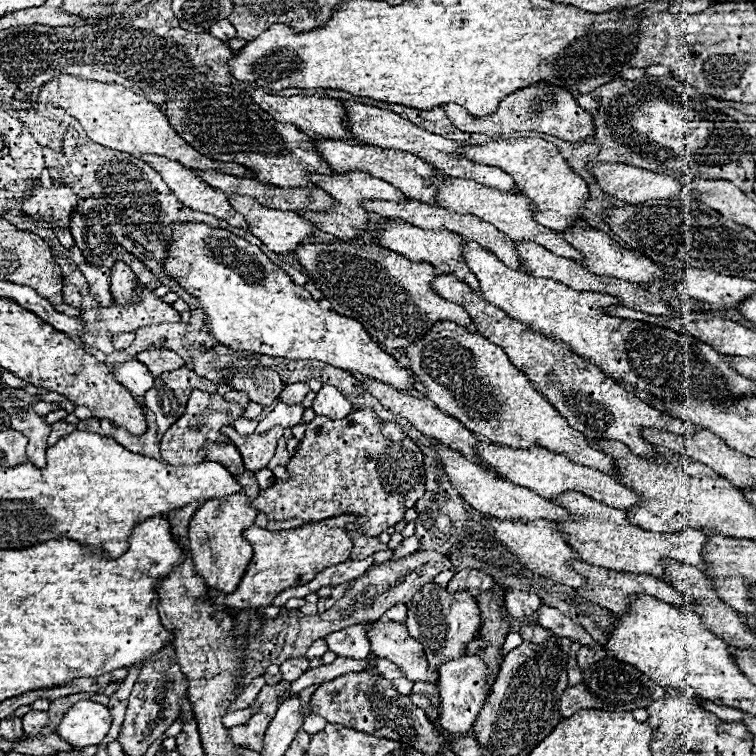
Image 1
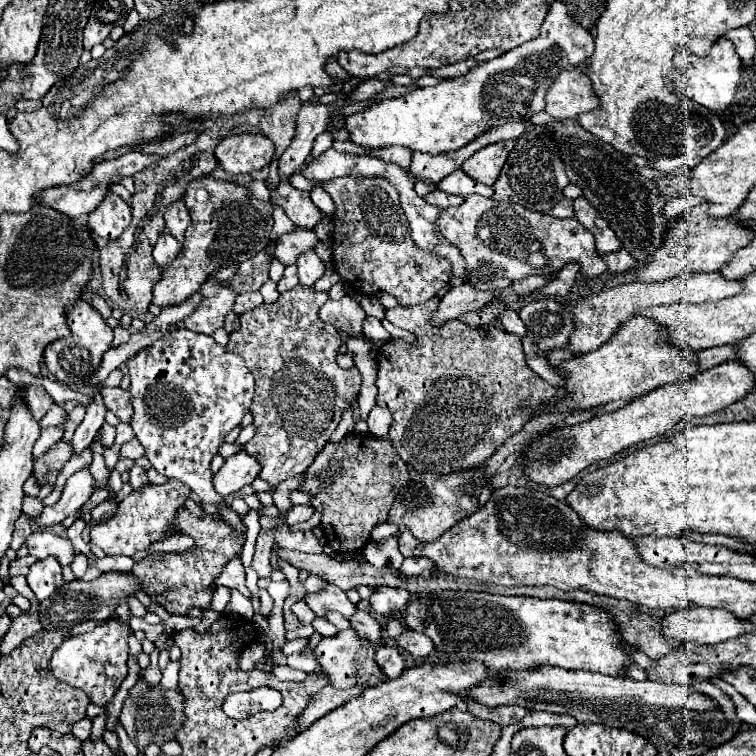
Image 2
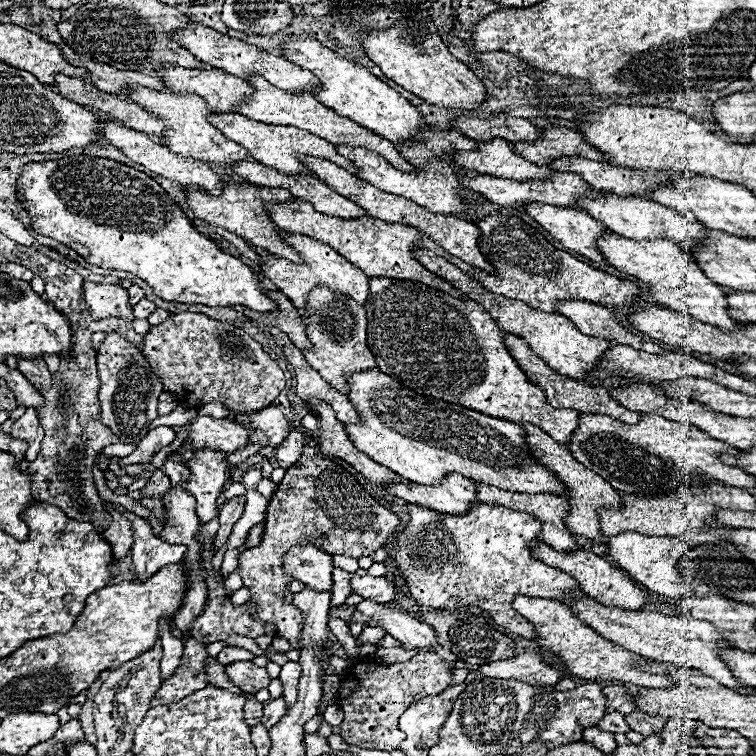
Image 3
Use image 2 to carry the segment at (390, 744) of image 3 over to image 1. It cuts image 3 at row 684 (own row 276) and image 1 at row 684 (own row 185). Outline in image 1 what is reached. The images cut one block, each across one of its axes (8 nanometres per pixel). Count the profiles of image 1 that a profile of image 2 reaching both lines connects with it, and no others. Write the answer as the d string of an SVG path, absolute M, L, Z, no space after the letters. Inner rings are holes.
M350 672L322 684L310 698L310 710L312 714L322 716L330 724L342 724L360 732L376 734L380 738L410 742L414 748L428 754L438 754L442 746L438 730L432 726L424 710L412 704L410 696L402 696L400 692L396 692L396 688L388 680L376 674Z

